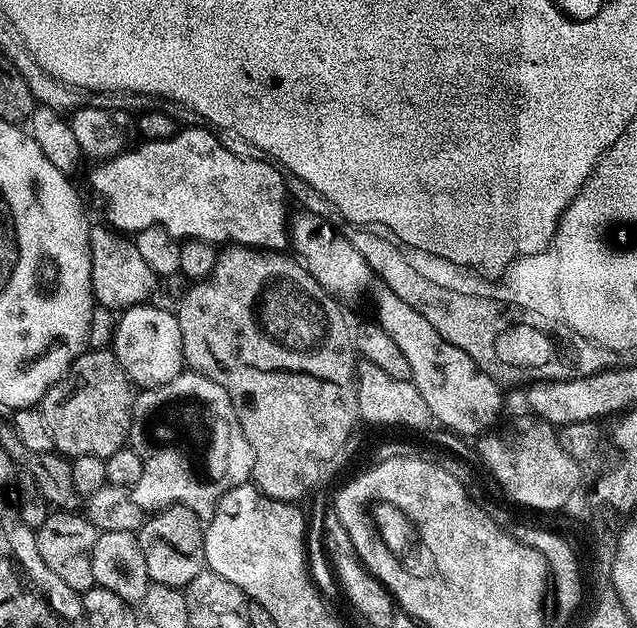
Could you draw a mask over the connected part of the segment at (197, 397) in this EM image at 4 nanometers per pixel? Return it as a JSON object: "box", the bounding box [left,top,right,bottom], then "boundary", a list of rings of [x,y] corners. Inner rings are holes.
{"box":[129,370,254,522],"boundary":[[[184,370],[179,376],[172,378],[172,382],[139,391],[135,395],[129,439],[163,440],[166,443],[160,445],[155,452],[145,453],[144,474],[140,474],[140,482],[136,482],[133,488],[129,489],[132,498],[145,514],[161,512],[174,504],[183,504],[203,522],[208,522],[214,517],[222,495],[247,483],[254,475],[252,446],[248,446],[248,438],[244,438],[244,430],[240,430],[236,410],[224,386],[193,370]]]}

